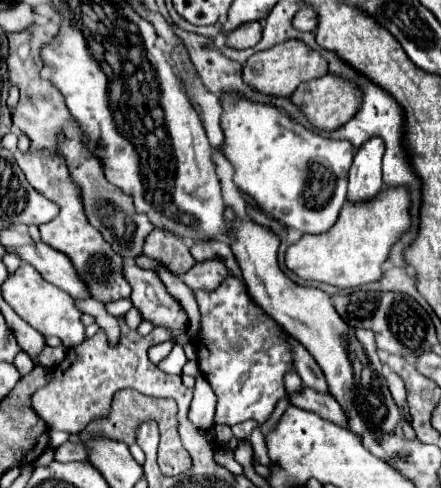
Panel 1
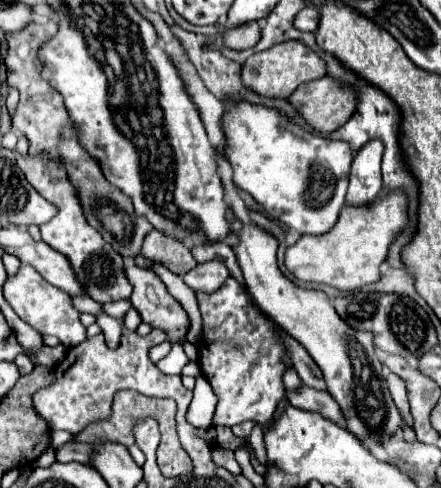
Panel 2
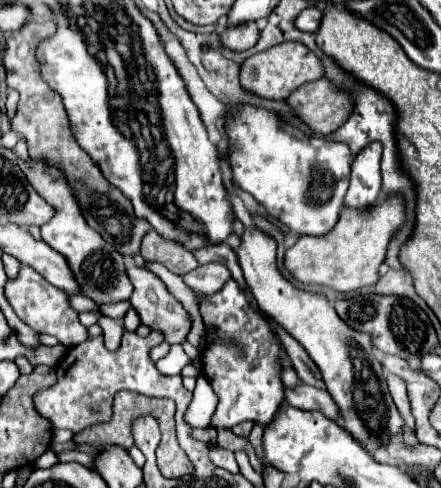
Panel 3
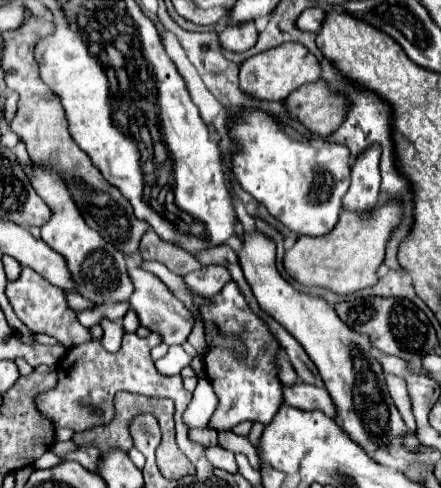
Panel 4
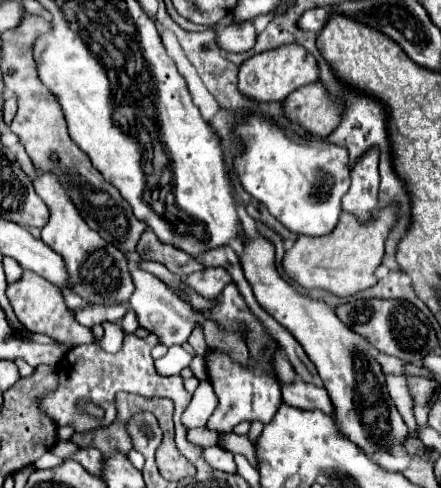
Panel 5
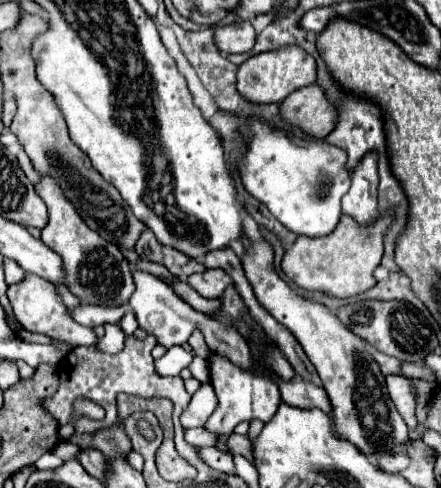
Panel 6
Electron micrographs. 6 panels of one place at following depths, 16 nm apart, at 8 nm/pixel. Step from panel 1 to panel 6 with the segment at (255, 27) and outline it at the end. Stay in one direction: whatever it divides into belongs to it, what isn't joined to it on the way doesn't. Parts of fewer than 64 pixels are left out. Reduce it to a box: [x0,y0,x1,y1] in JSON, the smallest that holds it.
[214,20,256,54]

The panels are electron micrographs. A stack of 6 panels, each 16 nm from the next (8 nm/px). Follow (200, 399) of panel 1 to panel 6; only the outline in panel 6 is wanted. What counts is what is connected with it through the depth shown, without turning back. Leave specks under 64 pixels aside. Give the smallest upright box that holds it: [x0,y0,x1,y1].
[182,384,216,428]

